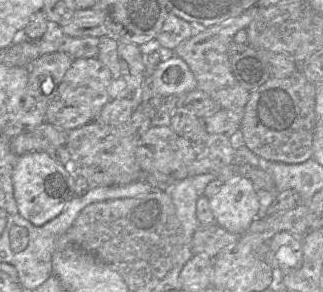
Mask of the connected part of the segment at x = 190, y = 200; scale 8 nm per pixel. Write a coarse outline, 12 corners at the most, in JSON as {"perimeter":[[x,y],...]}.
{"perimeter":[[211,174],[185,178],[165,189],[181,224],[183,243],[190,246],[199,225],[196,203]]}

